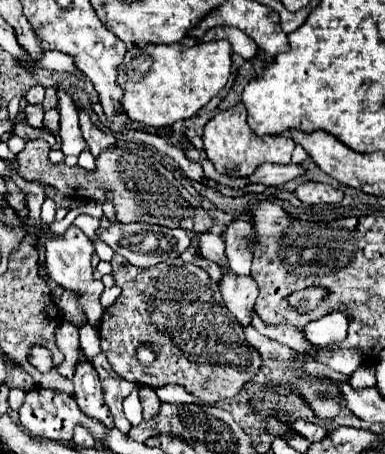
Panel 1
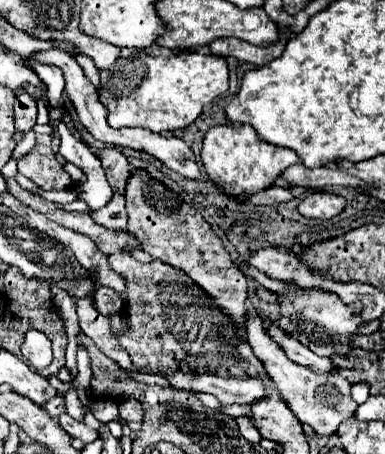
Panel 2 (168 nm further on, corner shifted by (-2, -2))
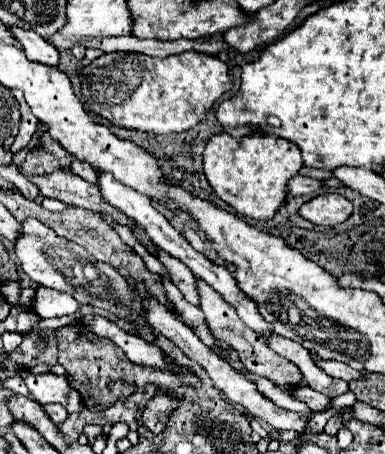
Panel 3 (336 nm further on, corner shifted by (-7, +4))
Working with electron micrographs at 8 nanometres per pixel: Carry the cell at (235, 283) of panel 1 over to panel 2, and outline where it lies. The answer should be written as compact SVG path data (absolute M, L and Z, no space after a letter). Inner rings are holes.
M248 308L248 320L246 320L246 334L248 344L252 346L258 360L264 364L268 378L276 384L278 392L286 398L290 410L298 416L302 424L310 424L318 436L330 436L338 430L340 422L354 416L358 404L350 398L350 384L340 374L316 374L310 368L304 368L296 362L292 362L282 348L270 340L266 330L262 328L262 320L256 316L254 308Z

